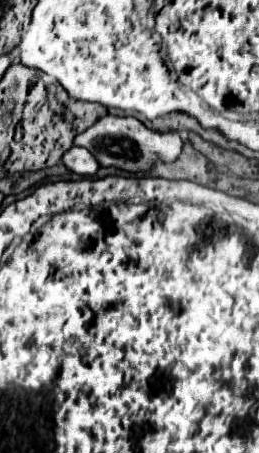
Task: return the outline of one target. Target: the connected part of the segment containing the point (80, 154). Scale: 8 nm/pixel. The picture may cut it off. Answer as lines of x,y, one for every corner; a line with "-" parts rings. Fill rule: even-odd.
81,147
69,149
63,155
63,163
69,167
69,171
73,171
77,175
85,175
85,177
97,175
97,171
101,167
97,163
97,159
93,159
93,153
89,153
87,149
81,149

